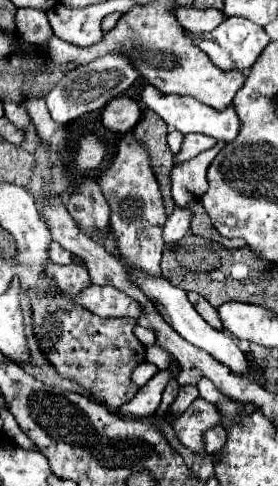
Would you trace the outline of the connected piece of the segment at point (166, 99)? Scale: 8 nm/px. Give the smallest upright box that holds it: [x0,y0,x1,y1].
[143,86,239,142]

